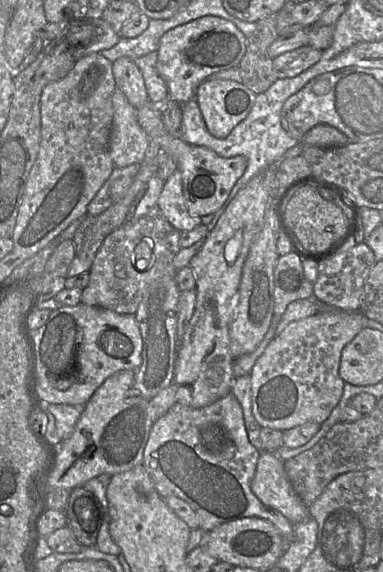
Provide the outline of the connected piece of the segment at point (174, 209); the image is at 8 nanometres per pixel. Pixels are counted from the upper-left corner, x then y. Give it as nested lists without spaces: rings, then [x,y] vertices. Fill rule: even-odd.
[[[175,172],[164,182],[157,201],[167,221],[178,231],[190,231],[201,224],[200,217],[189,214],[182,194],[181,172]]]

